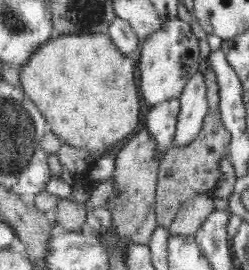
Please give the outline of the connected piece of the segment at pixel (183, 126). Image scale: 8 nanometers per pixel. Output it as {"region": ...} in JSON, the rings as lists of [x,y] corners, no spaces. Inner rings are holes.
{"region":[[[195,72],[180,96],[180,111],[176,124],[173,147],[188,146],[201,133],[209,111],[206,84],[203,73]]]}

